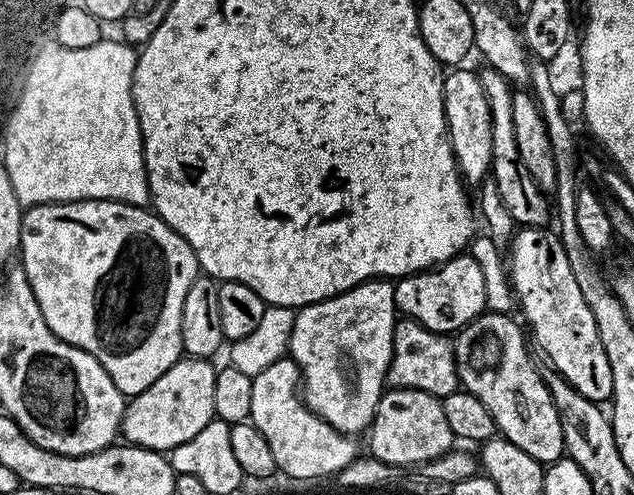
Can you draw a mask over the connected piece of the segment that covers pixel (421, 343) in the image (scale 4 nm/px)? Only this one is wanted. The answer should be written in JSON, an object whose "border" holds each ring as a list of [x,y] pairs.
{"border":[[[396,319],[393,334],[393,358],[387,371],[387,384],[391,388],[412,388],[437,397],[453,394],[459,387],[455,369],[455,345],[442,332],[431,332],[416,320]]]}

